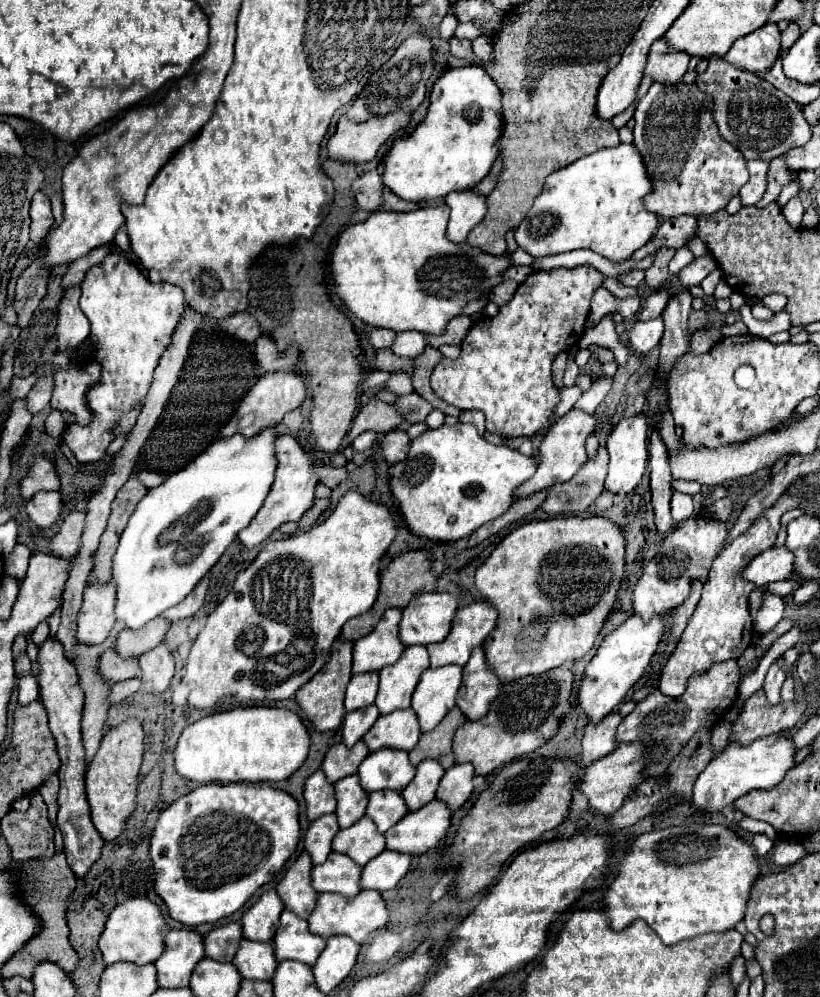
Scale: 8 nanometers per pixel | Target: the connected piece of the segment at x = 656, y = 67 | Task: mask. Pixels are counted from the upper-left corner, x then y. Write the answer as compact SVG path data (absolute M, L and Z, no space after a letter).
M656 40L652 44L650 56L648 56L648 64L646 64L646 74L652 76L654 80L670 80L672 84L676 84L676 80L680 80L686 70L688 70L688 62L690 56L686 52L670 52L666 40Z

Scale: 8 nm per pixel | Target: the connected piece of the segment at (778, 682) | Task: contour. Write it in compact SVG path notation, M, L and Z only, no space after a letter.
M774 662L766 674L766 680L764 680L764 692L766 692L766 698L770 704L780 702L780 688L782 688L784 680L786 680L784 670L780 670L778 662Z

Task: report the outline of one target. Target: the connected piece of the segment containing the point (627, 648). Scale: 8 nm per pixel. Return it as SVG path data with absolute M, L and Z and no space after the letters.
M630 616L616 630L612 630L600 644L596 656L586 666L580 690L578 690L578 712L590 722L600 722L626 698L630 688L650 670L650 662L658 650L664 634L664 618L654 616L650 622L642 622L638 616Z

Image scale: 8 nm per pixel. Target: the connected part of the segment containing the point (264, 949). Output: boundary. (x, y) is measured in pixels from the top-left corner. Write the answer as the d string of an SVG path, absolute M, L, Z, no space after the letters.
M242 940L234 964L248 980L270 980L272 972L276 972L278 960L270 942L252 944L252 940Z

